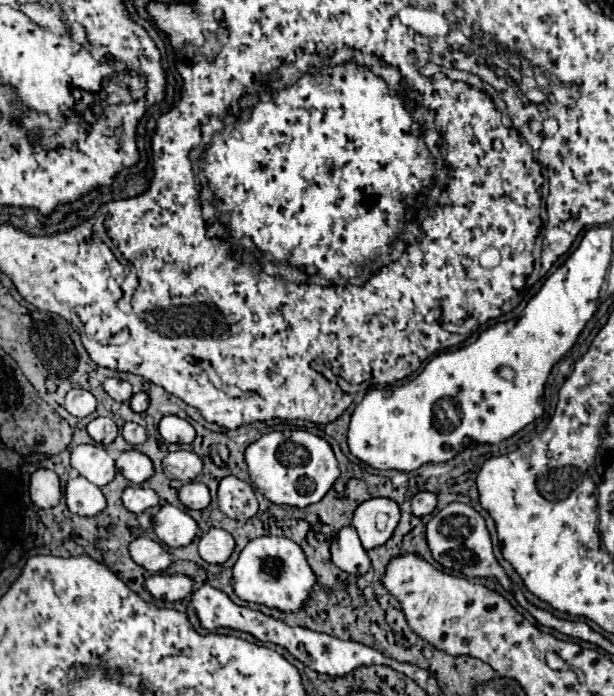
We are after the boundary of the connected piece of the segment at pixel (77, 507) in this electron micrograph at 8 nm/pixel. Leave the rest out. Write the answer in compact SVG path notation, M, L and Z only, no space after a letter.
M76 476L66 484L66 504L72 514L96 516L106 508L106 498L98 486Z

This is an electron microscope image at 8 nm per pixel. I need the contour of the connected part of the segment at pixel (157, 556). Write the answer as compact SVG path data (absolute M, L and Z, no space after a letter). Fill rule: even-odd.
M136 538L130 544L130 556L138 566L146 568L150 574L166 572L172 566L170 554L150 538Z

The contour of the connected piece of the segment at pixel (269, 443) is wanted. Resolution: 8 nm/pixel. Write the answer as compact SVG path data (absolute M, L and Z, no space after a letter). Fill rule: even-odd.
M306 430L264 434L246 448L246 464L250 480L270 502L290 504L296 508L306 508L320 502L340 476L330 444Z

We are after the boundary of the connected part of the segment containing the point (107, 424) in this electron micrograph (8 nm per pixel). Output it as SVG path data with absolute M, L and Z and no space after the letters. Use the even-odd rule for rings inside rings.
M94 418L88 424L88 434L94 438L94 442L98 446L108 446L114 442L118 428L112 418Z

